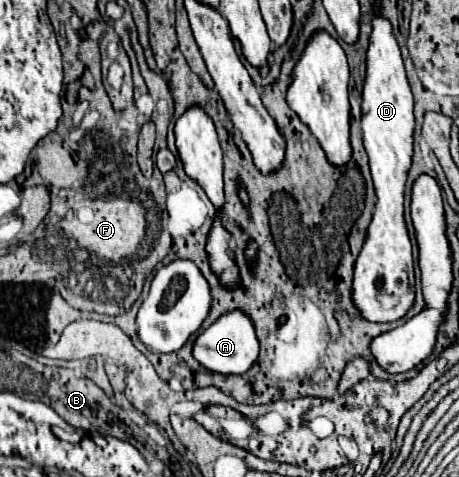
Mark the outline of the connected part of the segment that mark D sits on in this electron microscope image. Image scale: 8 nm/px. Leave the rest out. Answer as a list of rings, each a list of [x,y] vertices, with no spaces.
[[[377,16],[373,20],[373,34],[369,40],[367,50],[367,78],[363,86],[363,116],[361,116],[361,130],[363,130],[363,144],[369,156],[371,176],[377,192],[377,204],[373,212],[373,220],[367,232],[367,240],[363,244],[363,250],[355,262],[355,276],[353,276],[353,302],[359,308],[361,316],[371,322],[393,322],[403,318],[413,300],[415,290],[409,284],[409,272],[413,272],[413,256],[411,256],[411,240],[407,234],[405,218],[403,218],[403,200],[405,200],[405,182],[407,172],[411,168],[411,156],[413,156],[413,94],[405,76],[405,66],[401,60],[401,52],[397,46],[397,40],[393,36],[389,20]]]

